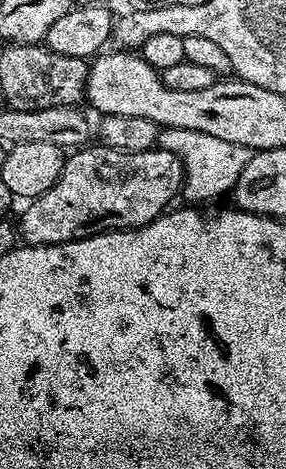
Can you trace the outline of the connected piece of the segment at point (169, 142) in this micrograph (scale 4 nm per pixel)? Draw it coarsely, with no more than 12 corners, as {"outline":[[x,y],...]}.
{"outline":[[159,130],[182,162],[183,200],[233,192],[251,152],[196,133]]}

